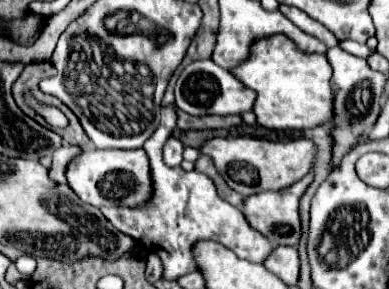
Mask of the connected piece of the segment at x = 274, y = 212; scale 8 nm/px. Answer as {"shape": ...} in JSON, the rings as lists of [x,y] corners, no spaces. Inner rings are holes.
{"shape":[[[309,172],[305,178],[301,178],[299,182],[295,182],[293,186],[281,190],[281,192],[261,192],[261,194],[253,194],[249,198],[245,198],[245,216],[247,220],[253,224],[253,228],[257,228],[263,236],[267,236],[269,240],[273,240],[273,244],[277,246],[297,246],[301,240],[301,218],[299,218],[299,200],[305,194],[305,190],[309,188],[309,184],[313,182],[313,172]]]}

